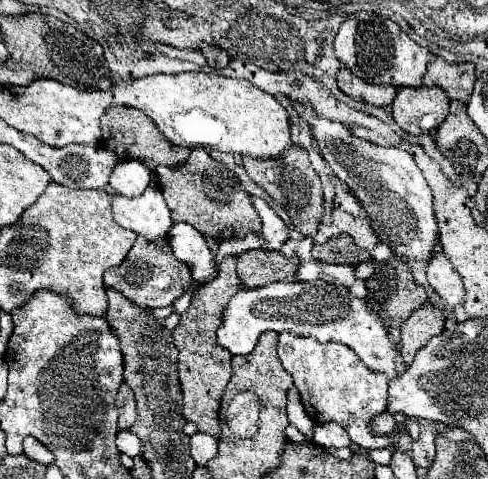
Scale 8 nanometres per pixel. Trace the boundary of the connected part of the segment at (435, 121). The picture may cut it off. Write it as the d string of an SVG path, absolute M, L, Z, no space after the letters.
M402 87L392 103L394 121L410 135L434 133L448 117L450 101L438 87Z

